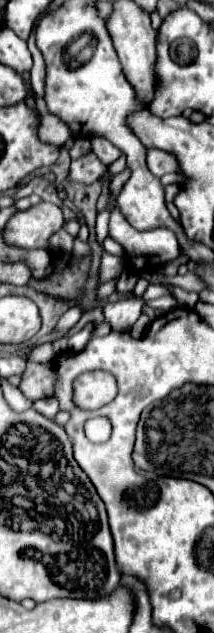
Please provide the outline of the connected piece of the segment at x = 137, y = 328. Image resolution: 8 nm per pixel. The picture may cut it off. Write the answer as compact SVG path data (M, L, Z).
M142 312L142 314L140 314L140 318L134 322L134 326L132 326L132 330L130 330L132 338L140 338L140 336L146 332L148 324L150 324L150 318L148 318L148 316Z

